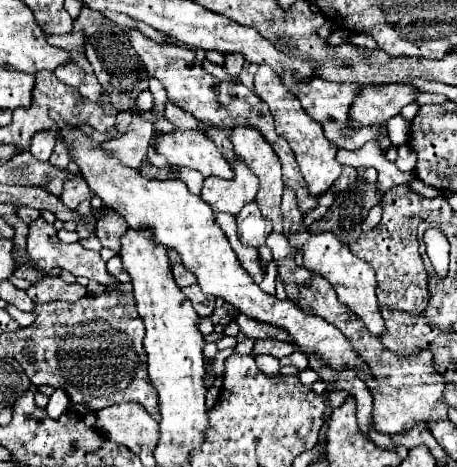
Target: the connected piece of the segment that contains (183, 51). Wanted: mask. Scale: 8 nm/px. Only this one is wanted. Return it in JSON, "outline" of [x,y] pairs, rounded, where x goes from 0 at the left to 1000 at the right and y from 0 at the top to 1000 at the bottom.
{"outline":[[[280,58],[280,84],[284,84],[284,96],[293,101],[293,109],[302,113],[302,122],[311,126],[324,161],[354,173],[359,191],[368,195],[368,212],[389,221],[389,229],[398,229],[403,238],[425,246],[433,259],[464,263],[464,268],[490,268],[503,276],[512,268],[547,268],[556,276],[565,276],[586,298],[586,306],[600,315],[604,332],[613,336],[617,370],[621,370],[621,396],[648,409],[656,452],[674,456],[674,448],[691,443],[691,426],[670,405],[670,388],[665,388],[665,379],[648,353],[648,336],[639,332],[630,302],[621,302],[621,293],[613,293],[604,285],[600,251],[595,251],[586,225],[578,225],[578,216],[569,208],[560,208],[560,199],[551,199],[525,173],[481,173],[481,169],[464,165],[460,156],[451,156],[442,135],[425,122],[425,109],[411,101],[346,96],[333,84],[324,84],[319,75],[311,75],[298,58]]]}

